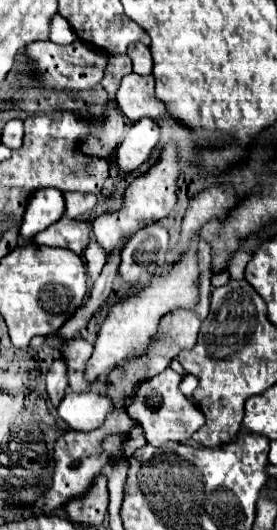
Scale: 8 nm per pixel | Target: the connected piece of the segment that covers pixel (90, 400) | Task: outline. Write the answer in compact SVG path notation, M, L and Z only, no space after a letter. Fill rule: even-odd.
M67 392L57 408L58 416L61 416L73 430L83 432L95 430L113 412L115 404L109 402L109 398L95 392L87 394Z

